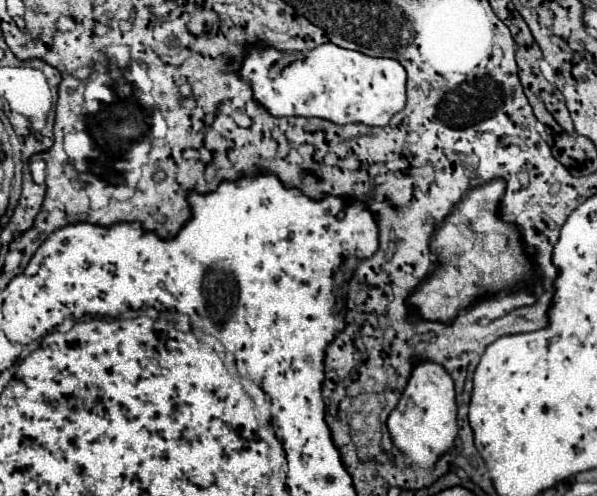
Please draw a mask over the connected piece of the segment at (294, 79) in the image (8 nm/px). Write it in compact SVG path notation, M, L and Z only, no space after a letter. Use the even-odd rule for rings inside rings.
M256 41L246 45L246 57L238 69L238 77L250 83L254 101L272 117L320 117L336 125L362 123L378 127L388 125L406 103L406 71L394 59L368 57L332 43L306 51L304 59L280 65L284 55L286 51Z

